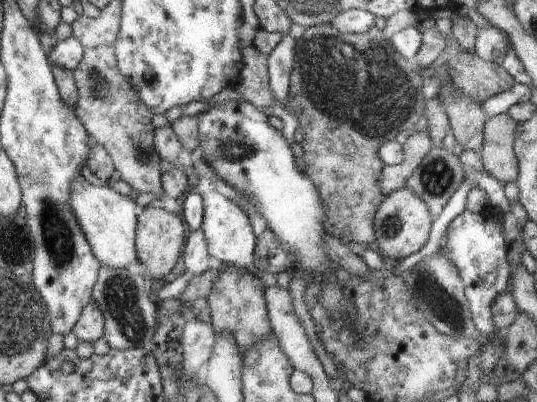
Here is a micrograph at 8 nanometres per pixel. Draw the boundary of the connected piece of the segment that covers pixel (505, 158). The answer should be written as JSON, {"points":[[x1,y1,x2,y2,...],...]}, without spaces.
{"points":[[507,113,490,118,483,129,483,144,479,154,484,170,503,185,517,181,518,160,514,154,514,134,517,123]]}

